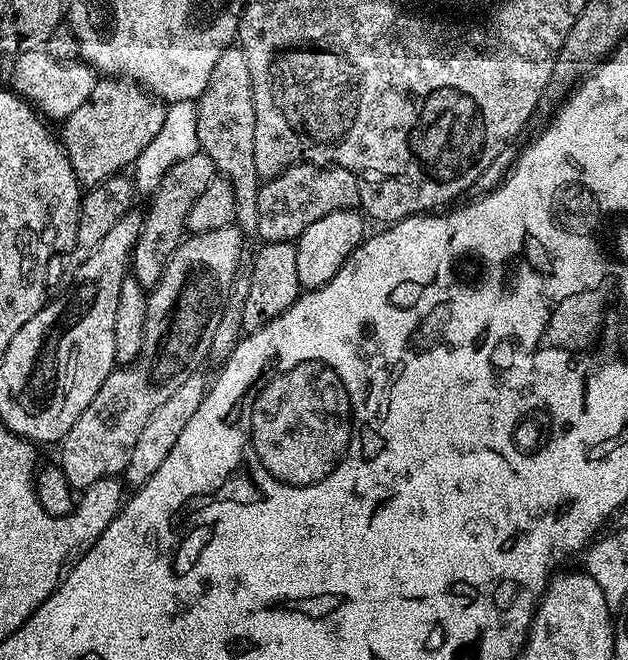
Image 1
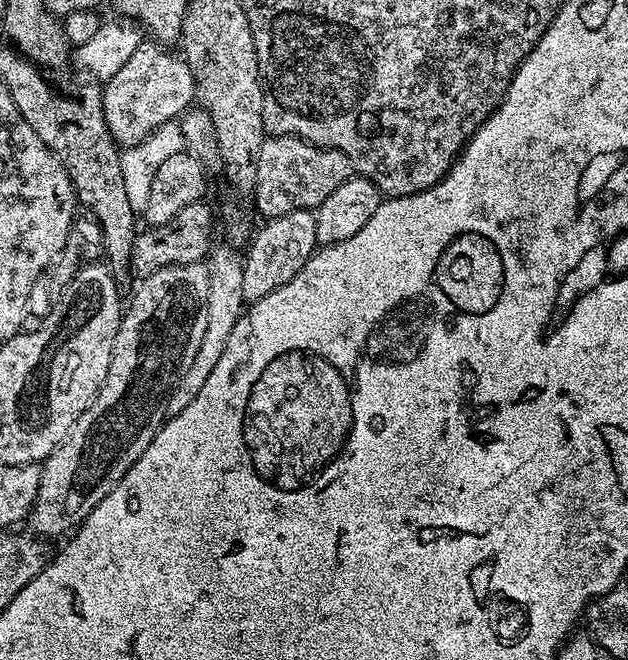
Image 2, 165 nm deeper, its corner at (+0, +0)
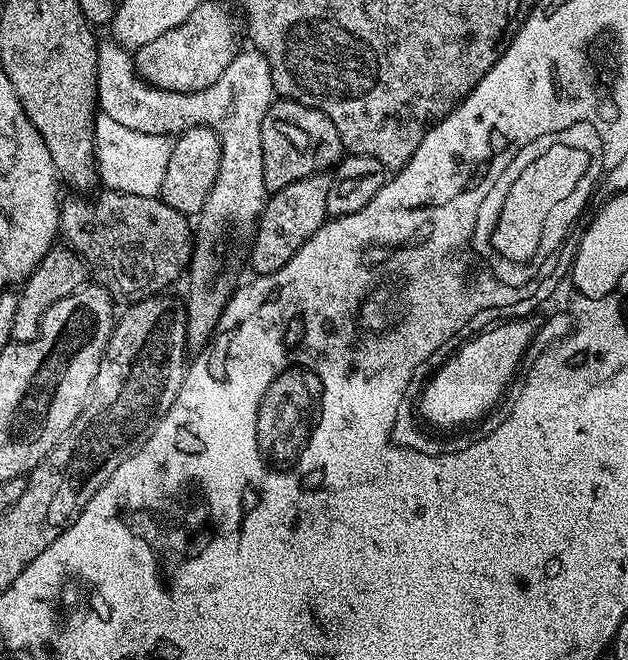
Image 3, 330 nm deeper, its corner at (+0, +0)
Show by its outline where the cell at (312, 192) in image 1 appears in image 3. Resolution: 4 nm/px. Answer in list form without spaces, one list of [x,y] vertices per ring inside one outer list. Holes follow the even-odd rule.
[[[280,98],[268,107],[266,118],[262,118],[262,174],[265,189],[269,193],[282,190],[282,186],[290,186],[290,182],[298,182],[298,178],[310,178],[319,172],[335,169],[345,152],[338,126],[334,126],[334,122],[330,122],[330,118],[322,114],[322,110],[314,110],[310,106]]]

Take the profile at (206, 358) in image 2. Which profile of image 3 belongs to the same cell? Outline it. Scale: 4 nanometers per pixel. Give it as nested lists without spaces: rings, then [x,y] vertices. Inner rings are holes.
[[[101,43],[98,47],[96,79],[96,103],[103,115],[114,118],[114,122],[127,126],[129,130],[173,138],[191,128],[212,128],[222,146],[218,178],[210,190],[210,198],[206,198],[204,211],[198,217],[198,243],[193,247],[192,263],[188,266],[186,276],[186,348],[189,353],[195,354],[202,351],[216,335],[220,315],[234,291],[234,284],[220,273],[220,256],[212,247],[223,238],[228,227],[251,225],[264,208],[266,189],[262,174],[262,118],[266,118],[266,110],[274,103],[270,64],[261,52],[240,50],[230,66],[222,70],[222,78],[206,86],[206,90],[175,92],[148,84],[137,72],[132,52],[121,44],[107,43]]]

